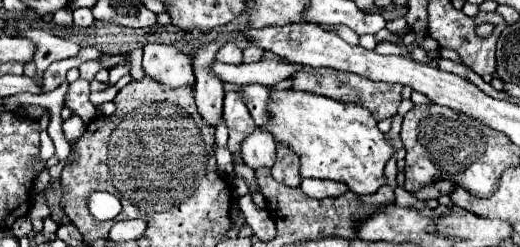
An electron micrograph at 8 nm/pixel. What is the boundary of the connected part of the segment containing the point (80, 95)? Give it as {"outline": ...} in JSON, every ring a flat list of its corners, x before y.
{"outline":[[77,79,69,85,69,93,65,97,65,107,69,107,83,121,93,121,97,117,97,109,89,103,89,81]]}

